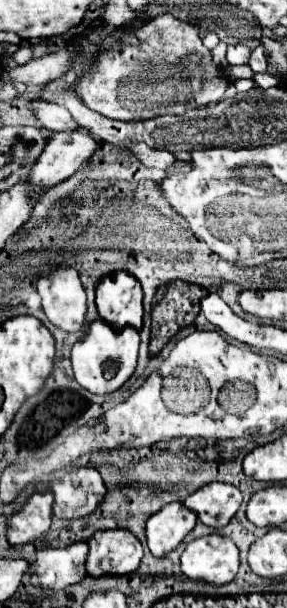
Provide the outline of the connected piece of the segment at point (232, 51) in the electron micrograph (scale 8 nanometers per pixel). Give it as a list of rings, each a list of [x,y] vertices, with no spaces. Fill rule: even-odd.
[[[238,43],[227,46],[226,59],[229,65],[243,65],[249,60],[252,50],[245,45]]]

